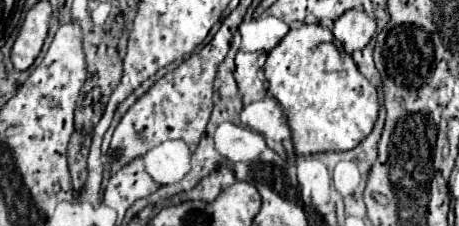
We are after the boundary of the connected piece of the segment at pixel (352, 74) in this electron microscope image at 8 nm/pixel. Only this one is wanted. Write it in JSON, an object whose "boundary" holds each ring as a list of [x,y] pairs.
{"boundary":[[[303,23],[297,29],[289,29],[289,33],[267,53],[263,73],[269,83],[271,95],[279,101],[287,117],[287,123],[291,127],[291,137],[293,137],[293,149],[297,155],[353,149],[371,133],[377,121],[377,113],[379,113],[377,89],[359,73],[351,55],[347,55],[335,43],[333,33],[321,27],[319,23],[315,25]]]}

